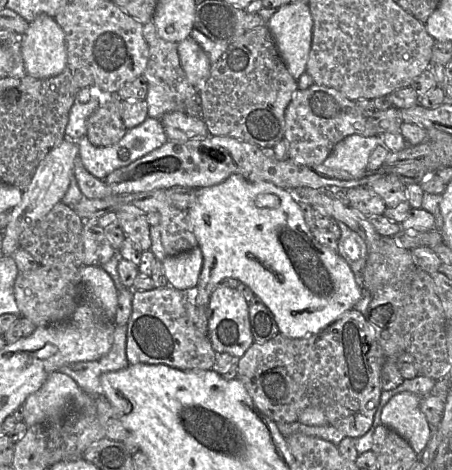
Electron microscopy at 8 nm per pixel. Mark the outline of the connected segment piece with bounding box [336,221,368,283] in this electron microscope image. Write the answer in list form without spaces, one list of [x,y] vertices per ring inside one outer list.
[[[341,221],[336,223],[341,231],[337,252],[348,262],[359,283],[368,255],[367,246],[362,237],[346,224]]]

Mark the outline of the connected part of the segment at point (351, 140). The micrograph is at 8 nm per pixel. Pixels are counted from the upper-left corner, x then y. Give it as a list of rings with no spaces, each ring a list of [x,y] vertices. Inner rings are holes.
[[[353,134],[337,143],[323,165],[349,173],[353,178],[363,178],[373,150],[381,145],[381,136],[365,137]]]

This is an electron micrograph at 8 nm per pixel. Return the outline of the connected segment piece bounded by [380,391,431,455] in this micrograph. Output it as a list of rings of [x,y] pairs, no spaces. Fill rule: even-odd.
[[[401,392],[389,399],[381,410],[381,424],[394,430],[421,454],[431,437],[431,426],[421,409],[421,397]]]

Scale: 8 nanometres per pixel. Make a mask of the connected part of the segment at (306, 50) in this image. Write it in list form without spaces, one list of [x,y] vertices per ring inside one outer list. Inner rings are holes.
[[[291,2],[276,9],[265,25],[271,31],[277,49],[286,64],[291,76],[298,80],[306,71],[306,65],[311,50],[313,34],[313,18],[308,4]]]

